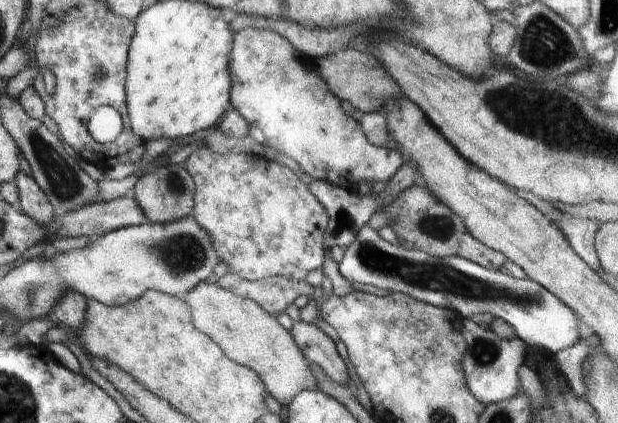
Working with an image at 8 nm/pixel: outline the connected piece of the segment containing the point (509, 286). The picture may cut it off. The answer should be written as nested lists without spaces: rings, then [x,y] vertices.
[[[366,224],[337,260],[339,272],[349,281],[401,293],[413,301],[449,309],[464,319],[475,313],[491,313],[504,319],[525,343],[556,354],[579,342],[579,318],[555,295],[531,279],[516,279],[498,270],[489,270],[461,257],[432,257],[423,251],[384,241]]]

